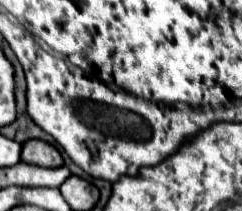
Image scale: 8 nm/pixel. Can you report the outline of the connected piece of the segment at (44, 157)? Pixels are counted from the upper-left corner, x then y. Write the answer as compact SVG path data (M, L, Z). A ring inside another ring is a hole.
M27 140L23 144L23 154L21 160L27 164L35 166L45 166L45 168L57 168L63 166L63 158L57 152L55 146L43 142L43 140Z

